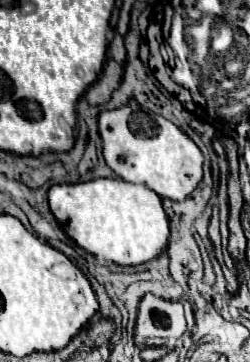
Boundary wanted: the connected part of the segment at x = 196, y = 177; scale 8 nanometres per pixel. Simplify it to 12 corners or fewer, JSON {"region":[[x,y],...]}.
{"region":[[135,99],[99,113],[107,165],[183,201],[203,153]]}

